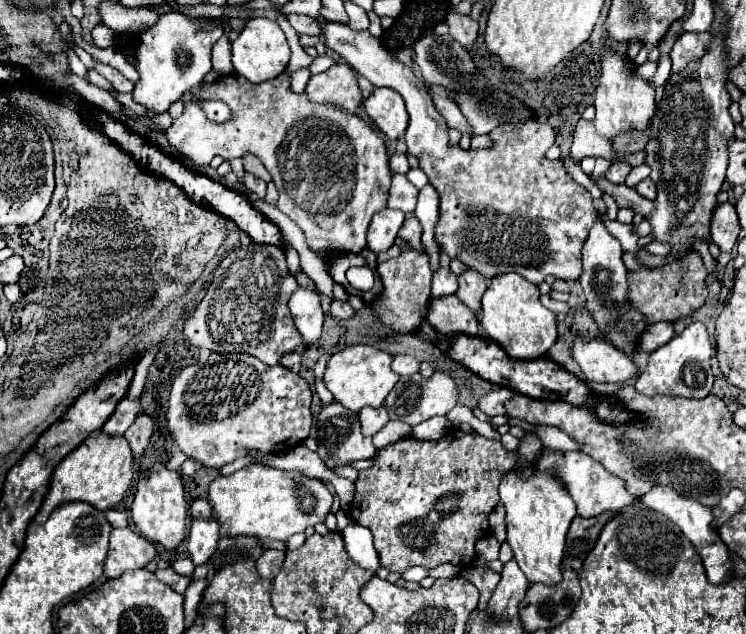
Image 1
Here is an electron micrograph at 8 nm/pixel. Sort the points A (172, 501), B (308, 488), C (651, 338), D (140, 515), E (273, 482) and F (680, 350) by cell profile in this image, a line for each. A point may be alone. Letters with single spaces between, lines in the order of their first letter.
A D
B E
C
F

